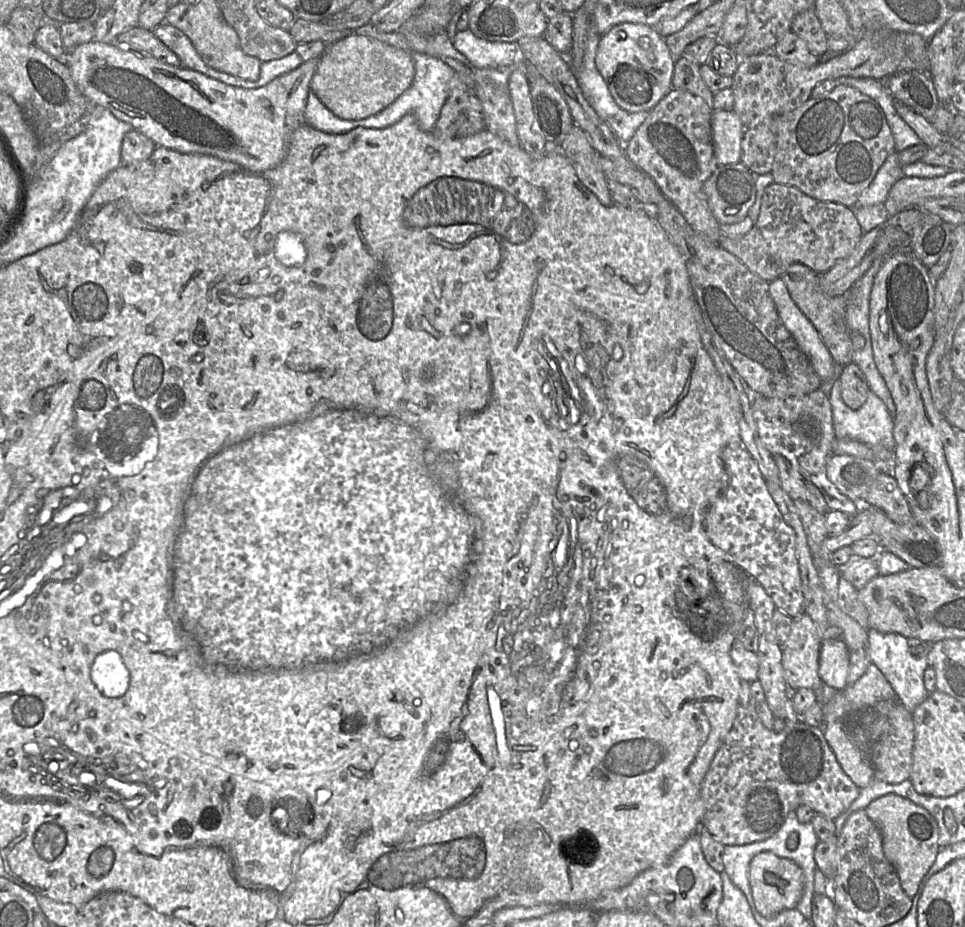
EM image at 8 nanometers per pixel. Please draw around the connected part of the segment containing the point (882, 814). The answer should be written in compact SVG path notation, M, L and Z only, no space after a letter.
M892 793L872 801L865 811L881 832L884 855L894 867L902 889L913 898L922 878L933 865L940 850L936 820L923 807Z

